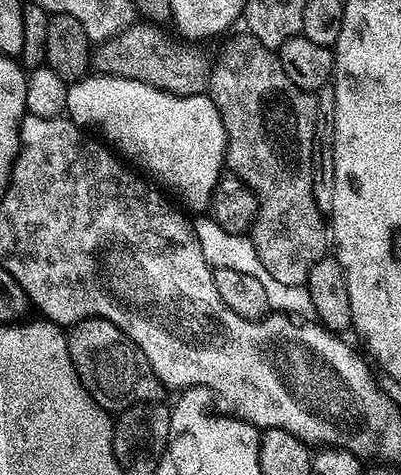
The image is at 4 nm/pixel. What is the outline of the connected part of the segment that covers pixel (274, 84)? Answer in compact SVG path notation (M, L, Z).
M249 33L241 34L231 41L226 52L222 55L222 60L219 63L217 60L217 63L213 66L208 94L213 99L214 104L218 106L218 110L222 114L222 120L226 123L228 138L226 159L229 170L234 170L231 172L242 182L247 183L254 191L254 196L258 198L258 216L254 219L252 238L254 248L264 265L264 269L268 269L268 273L272 273L272 277L276 277L276 281L280 281L280 285L305 287L308 275L312 273L312 267L316 265L316 261L327 258L328 255L328 223L324 218L323 211L316 205L316 197L312 197L312 173L314 172L314 148L316 146L314 130L318 127L318 103L314 99L317 98L311 92L300 89L300 85L296 85L296 81L292 81L292 77L288 77L288 73L284 73L284 65L275 52L268 50L264 45L260 45L260 41L256 41L253 35Z

